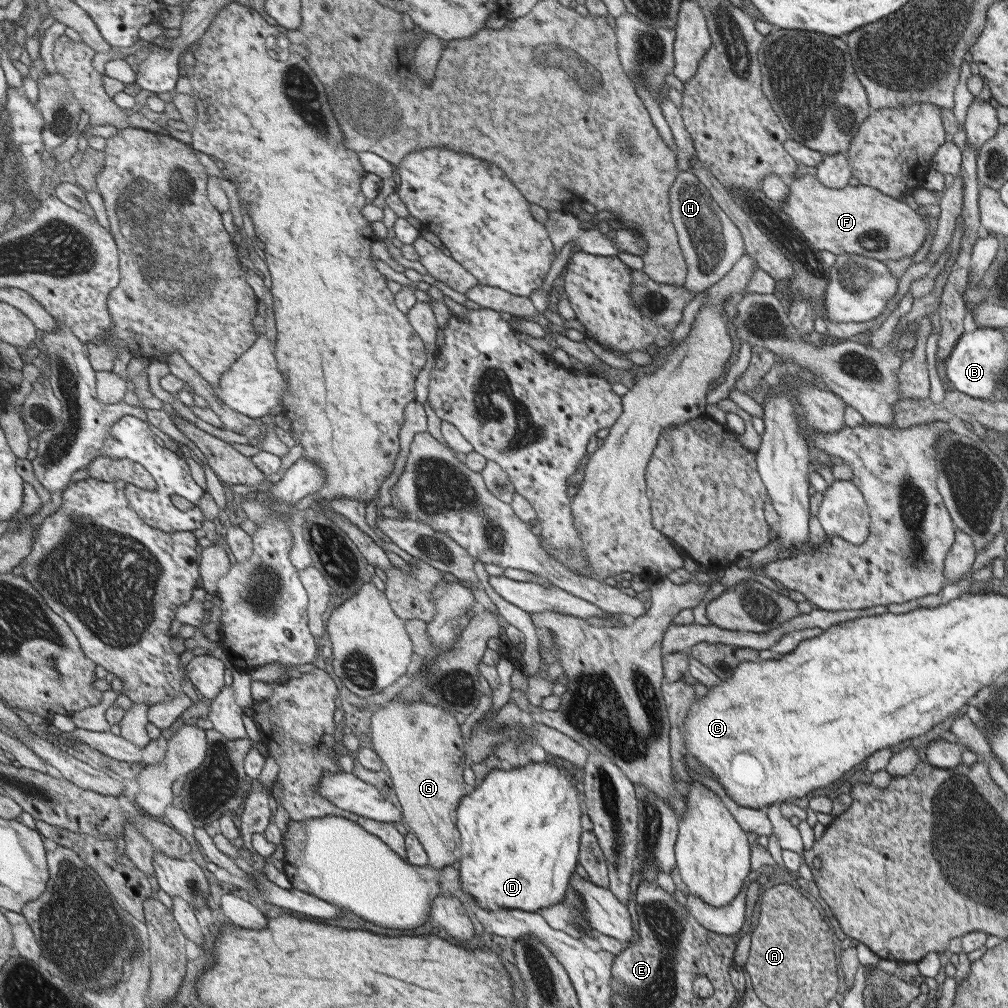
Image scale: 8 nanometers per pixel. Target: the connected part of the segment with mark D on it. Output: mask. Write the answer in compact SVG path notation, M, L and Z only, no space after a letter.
M549 760L548 762L531 762L522 767L513 767L509 770L491 769L483 778L483 781L471 791L470 794L459 799L459 804L453 812L454 827L458 831L457 847L459 849L459 886L463 894L469 894L481 908L485 910L495 910L495 908L519 909L525 912L533 912L539 908L545 908L557 904L563 898L567 880L575 868L577 862L577 840L581 835L579 828L579 804L575 800L575 791L573 788L573 774L565 769L559 769Z

